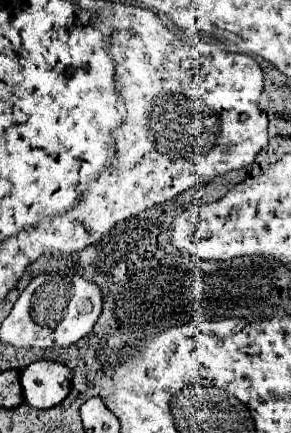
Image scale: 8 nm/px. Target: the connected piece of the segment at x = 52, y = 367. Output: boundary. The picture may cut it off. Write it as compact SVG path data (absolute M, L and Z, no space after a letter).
M37 360L21 374L25 402L33 408L53 408L65 400L71 390L73 372L55 360Z

